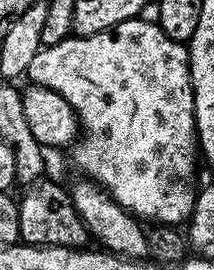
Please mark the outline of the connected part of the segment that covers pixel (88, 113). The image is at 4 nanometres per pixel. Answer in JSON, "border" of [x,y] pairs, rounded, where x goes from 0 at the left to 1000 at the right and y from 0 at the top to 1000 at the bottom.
{"border":[[[640,59],[533,89],[509,111],[407,133],[322,133],[271,163],[192,178],[159,207],[159,222],[145,226],[121,274],[164,315],[210,319],[271,341],[271,356],[290,356],[308,370],[308,385],[327,385],[327,400],[346,400],[383,507],[332,544],[327,567],[336,567],[341,607],[393,641],[379,648],[397,663],[444,674],[570,770],[603,778],[631,807],[752,837],[836,841],[846,830],[874,826],[897,800],[925,700],[925,670],[916,674],[925,515],[916,507],[916,404],[897,352],[897,270],[879,248],[879,174],[864,159],[818,156],[808,141],[752,119],[743,93],[673,85]]]}

